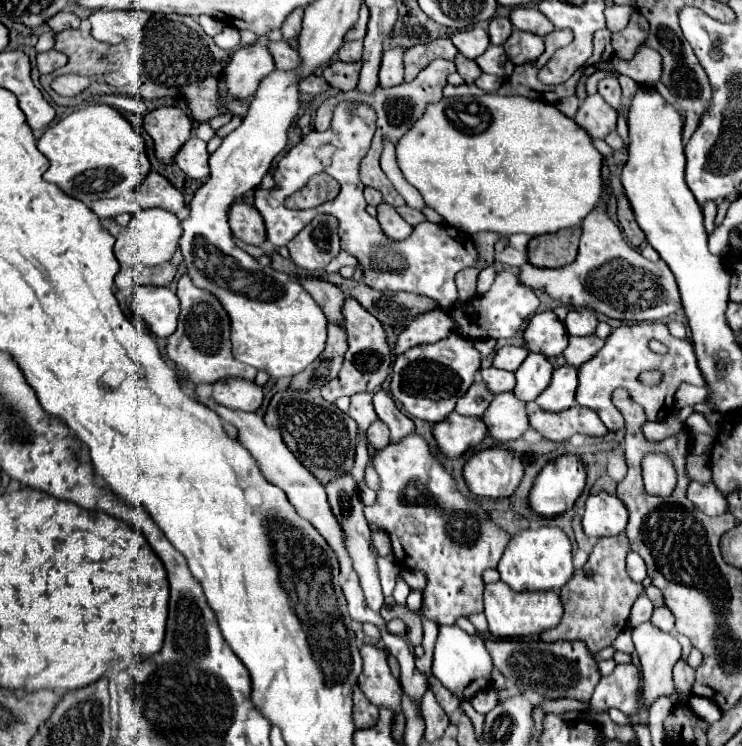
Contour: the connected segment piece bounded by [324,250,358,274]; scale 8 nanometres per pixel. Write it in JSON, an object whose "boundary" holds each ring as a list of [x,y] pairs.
{"boundary":[[[342,250],[334,260],[332,260],[332,264],[328,264],[328,268],[324,268],[328,274],[332,274],[332,272],[338,272],[338,268],[340,266],[356,266],[358,264],[358,260],[354,258],[354,256],[348,256],[348,252],[346,250]]]}

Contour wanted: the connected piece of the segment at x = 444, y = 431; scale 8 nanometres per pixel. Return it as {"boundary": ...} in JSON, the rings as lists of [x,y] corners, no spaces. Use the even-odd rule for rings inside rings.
{"boundary":[[[452,412],[446,420],[434,424],[434,440],[438,444],[438,450],[448,456],[462,456],[470,448],[478,446],[486,436],[486,424],[482,418],[472,416],[460,416],[458,412]]]}

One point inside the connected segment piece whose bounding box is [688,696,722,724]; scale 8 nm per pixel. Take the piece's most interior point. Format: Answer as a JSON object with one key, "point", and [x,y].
{"point":[703,707]}

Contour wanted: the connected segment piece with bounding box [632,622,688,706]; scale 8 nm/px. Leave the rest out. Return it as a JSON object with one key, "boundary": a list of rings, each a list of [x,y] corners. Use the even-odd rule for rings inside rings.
{"boundary":[[[644,622],[632,628],[632,640],[642,664],[642,704],[650,706],[658,696],[670,696],[674,704],[686,704],[688,696],[680,696],[672,684],[672,666],[680,660],[680,650],[682,650],[676,636],[662,632],[652,622]]]}

